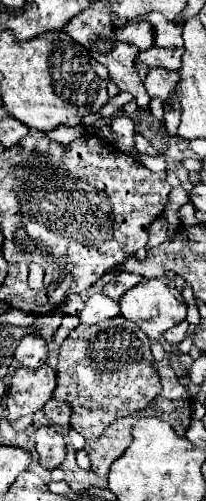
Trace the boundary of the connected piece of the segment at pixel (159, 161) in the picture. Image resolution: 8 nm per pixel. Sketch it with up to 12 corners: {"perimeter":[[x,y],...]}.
{"perimeter":[[137,155],[137,161],[151,171],[165,171],[165,157]]}

